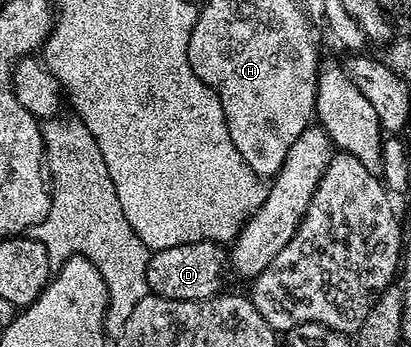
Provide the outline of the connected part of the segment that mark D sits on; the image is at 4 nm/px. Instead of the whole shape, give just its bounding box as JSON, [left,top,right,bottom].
[146,240,226,300]

